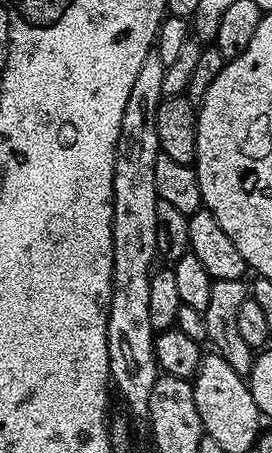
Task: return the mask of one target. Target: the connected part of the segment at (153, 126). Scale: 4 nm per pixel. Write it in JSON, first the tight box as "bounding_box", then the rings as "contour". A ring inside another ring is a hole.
{"bounding_box":[106,51,165,418],"contour":[[[155,51],[148,52],[146,54],[146,62],[142,62],[142,66],[138,69],[138,78],[134,78],[134,86],[130,89],[130,98],[126,98],[126,110],[122,113],[122,126],[118,126],[118,146],[114,150],[114,186],[112,187],[112,293],[110,294],[110,306],[108,307],[108,329],[106,330],[106,346],[108,347],[108,374],[110,377],[110,384],[111,387],[114,389],[115,395],[116,392],[118,395],[124,399],[124,404],[128,407],[128,412],[132,416],[140,416],[140,418],[147,417],[148,414],[148,403],[150,402],[150,390],[154,390],[154,382],[156,381],[156,377],[158,375],[158,365],[156,362],[156,346],[154,343],[154,329],[150,326],[150,282],[152,281],[152,271],[154,268],[154,263],[152,264],[152,260],[155,261],[157,259],[156,255],[156,243],[158,242],[158,234],[156,231],[158,230],[158,221],[156,216],[156,201],[158,199],[156,195],[156,187],[154,186],[154,162],[158,162],[158,158],[162,155],[160,151],[160,143],[158,142],[158,106],[160,105],[160,101],[164,99],[165,94],[162,90],[162,78],[164,77],[164,63],[162,62],[162,58],[156,55]]]}

